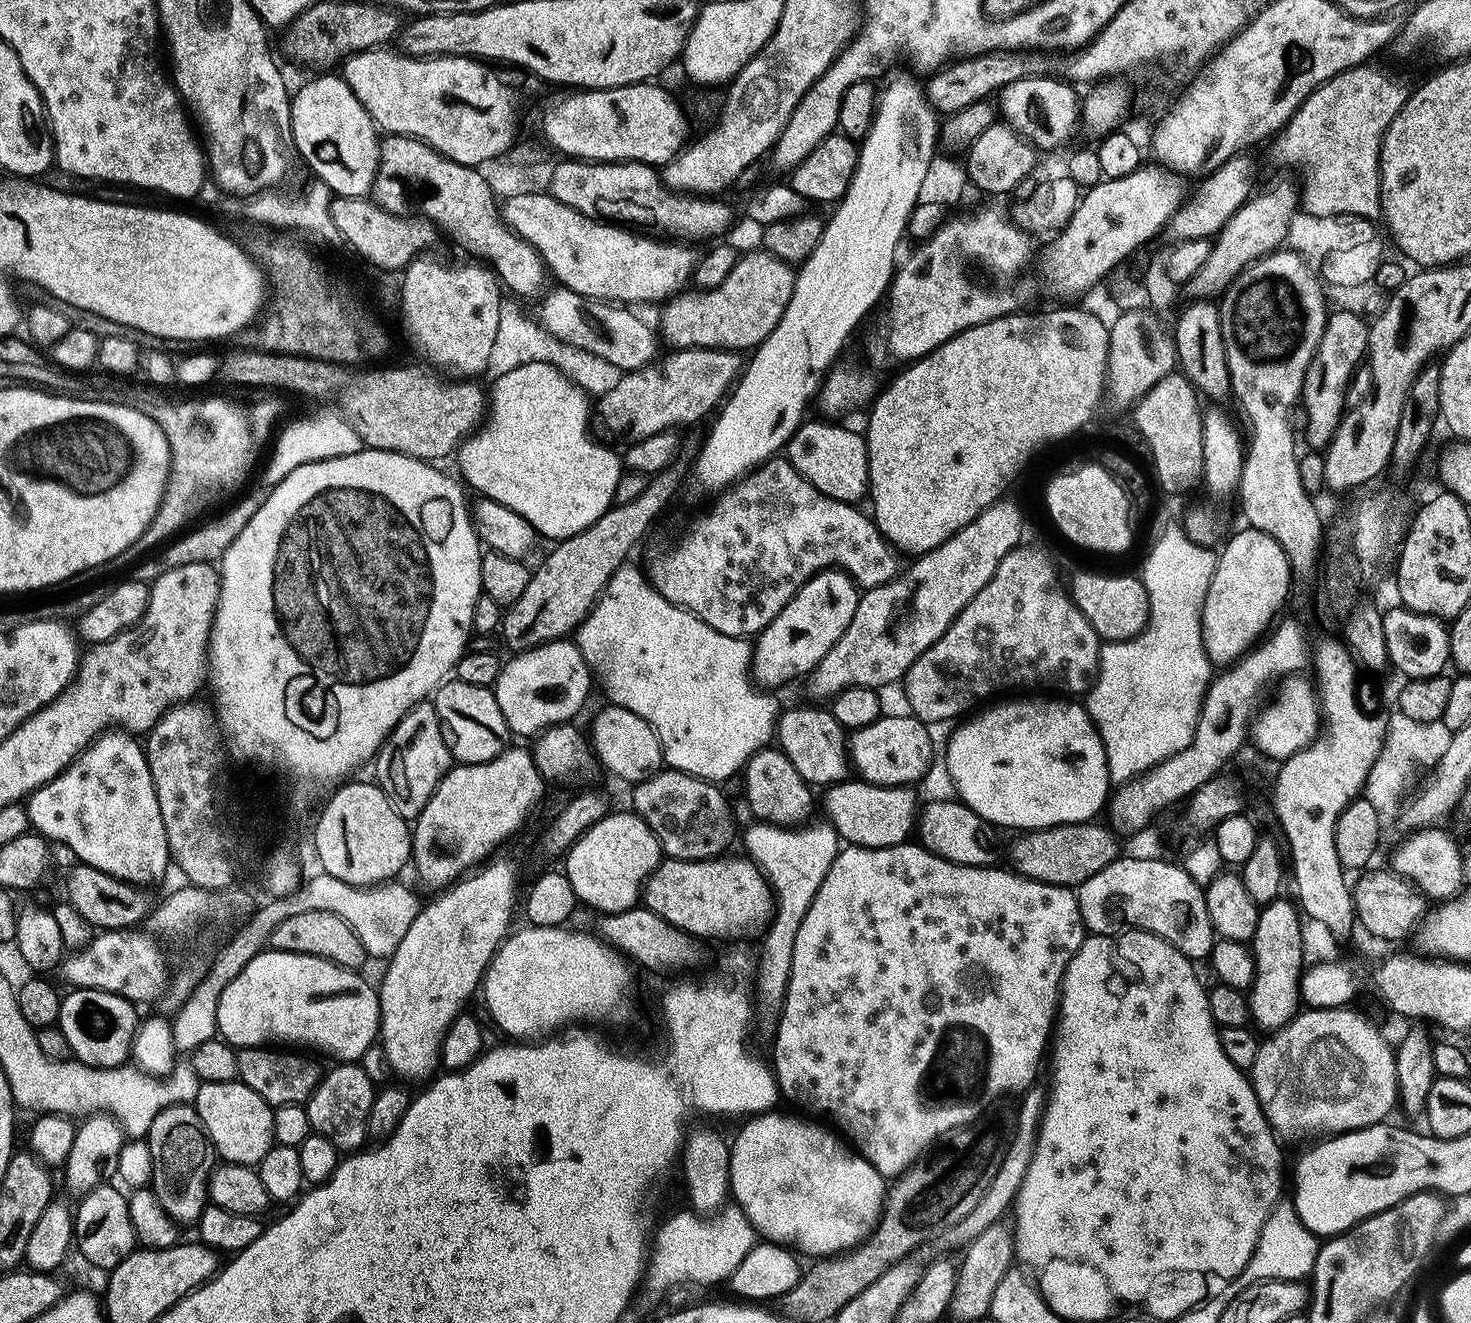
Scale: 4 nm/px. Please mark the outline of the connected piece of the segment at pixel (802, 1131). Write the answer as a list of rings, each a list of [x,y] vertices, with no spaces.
[[[769,1110],[763,1114],[757,1114],[745,1119],[741,1123],[744,1125],[741,1126],[740,1133],[736,1136],[736,1141],[733,1139],[730,1144],[730,1178],[732,1179],[730,1192],[734,1197],[735,1203],[744,1209],[744,1213],[748,1215],[749,1222],[765,1241],[779,1242],[796,1250],[801,1248],[806,1255],[810,1256],[809,1258],[833,1257],[864,1243],[875,1231],[886,1203],[886,1180],[878,1170],[874,1170],[874,1166],[865,1156],[860,1155],[859,1152],[849,1147],[835,1131],[829,1130],[823,1123],[813,1122],[800,1114],[795,1115],[783,1116],[780,1110]]]

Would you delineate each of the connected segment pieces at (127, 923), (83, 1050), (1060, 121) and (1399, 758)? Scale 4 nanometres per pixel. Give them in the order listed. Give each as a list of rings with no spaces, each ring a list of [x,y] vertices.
[[[77,863],[75,867],[66,880],[66,898],[92,924],[93,929],[110,932],[132,930],[147,921],[154,901],[144,893],[147,891],[143,887],[127,884],[89,864]]]
[[[77,988],[69,993],[60,1002],[58,1027],[62,1034],[66,1034],[73,1057],[92,1068],[121,1067],[129,1059],[132,1050],[138,1025],[137,1005],[118,994],[93,988]]]
[[[1052,74],[1027,76],[1000,89],[998,112],[1003,123],[1023,136],[1033,148],[1041,153],[1048,152],[1051,148],[1062,147],[1075,134],[1076,128],[1078,132],[1082,100],[1079,95],[1076,97],[1076,92],[1073,85]]]
[[[1394,710],[1392,712],[1393,713],[1391,715],[1388,714],[1385,717],[1385,720],[1387,722],[1387,724],[1386,724],[1386,738],[1383,739],[1382,750],[1379,752],[1379,756],[1375,760],[1374,766],[1371,767],[1370,774],[1367,775],[1367,781],[1364,784],[1364,790],[1363,790],[1363,793],[1362,793],[1363,799],[1370,802],[1370,804],[1372,806],[1374,806],[1374,808],[1376,810],[1378,810],[1381,814],[1388,814],[1388,812],[1390,812],[1392,810],[1394,812],[1394,811],[1397,811],[1399,809],[1399,806],[1400,806],[1400,803],[1401,803],[1400,798],[1401,798],[1401,796],[1404,792],[1406,782],[1407,782],[1408,778],[1411,776],[1412,772],[1418,766],[1426,765],[1426,768],[1432,768],[1434,765],[1436,765],[1436,763],[1438,763],[1440,758],[1442,758],[1442,756],[1444,756],[1445,753],[1447,753],[1447,749],[1449,749],[1450,744],[1452,742],[1452,738],[1453,738],[1453,733],[1450,730],[1447,729],[1446,724],[1443,722],[1443,720],[1435,720],[1434,722],[1419,722],[1419,721],[1415,721],[1414,718],[1407,717],[1406,714],[1402,714],[1399,710]]]

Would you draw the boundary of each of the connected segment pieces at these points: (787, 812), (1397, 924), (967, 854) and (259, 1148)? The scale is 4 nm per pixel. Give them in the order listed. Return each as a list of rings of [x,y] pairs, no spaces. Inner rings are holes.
[[[769,746],[756,752],[745,764],[743,776],[746,798],[757,821],[793,827],[811,817],[813,791],[780,749]]]
[[[1368,870],[1357,875],[1360,877],[1354,880],[1351,885],[1352,910],[1355,919],[1376,937],[1388,939],[1391,942],[1404,940],[1407,936],[1409,939],[1429,911],[1428,897],[1421,892],[1417,884],[1411,884],[1407,878],[1400,876],[1397,872],[1391,870],[1372,871]]]
[[[959,799],[932,800],[918,812],[918,840],[924,849],[955,864],[982,868],[997,863],[996,844],[989,823]]]
[[[239,1079],[230,1082],[204,1082],[201,1083],[195,1098],[198,1118],[202,1118],[204,1133],[210,1138],[216,1155],[226,1164],[246,1164],[255,1166],[266,1158],[266,1154],[274,1143],[274,1110],[250,1086],[240,1083]]]

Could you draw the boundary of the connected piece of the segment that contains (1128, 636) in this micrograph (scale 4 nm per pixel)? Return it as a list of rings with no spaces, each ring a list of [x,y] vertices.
[[[1080,572],[1070,583],[1070,595],[1101,641],[1130,641],[1148,624],[1148,595],[1139,575],[1107,576],[1104,572]]]

